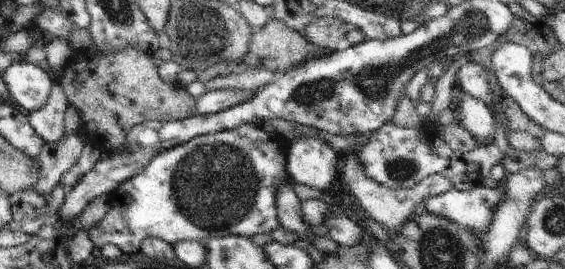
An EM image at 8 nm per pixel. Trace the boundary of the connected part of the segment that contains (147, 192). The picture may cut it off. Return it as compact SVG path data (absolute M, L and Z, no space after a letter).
M255 121L238 124L238 127L233 127L227 130L220 130L213 134L202 134L194 139L188 140L186 143L172 146L169 150L161 151L156 154L138 175L133 175L130 179L123 181L113 192L112 199L114 205L111 205L106 216L95 227L86 230L92 243L99 250L106 244L114 244L119 247L123 253L138 253L145 242L145 238L160 238L166 243L174 245L176 242L184 240L196 240L199 242L206 241L212 238L225 238L226 236L244 236L252 237L258 234L270 234L273 229L279 226L279 217L277 214L277 195L281 186L287 183L290 174L287 172L287 153L288 146L283 148L281 143L277 143L272 139L266 131L259 128Z

